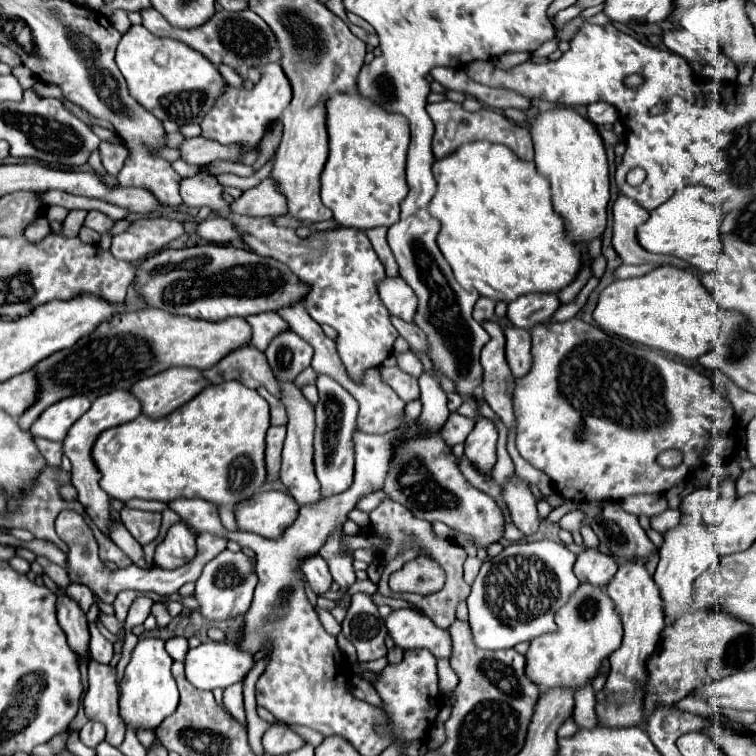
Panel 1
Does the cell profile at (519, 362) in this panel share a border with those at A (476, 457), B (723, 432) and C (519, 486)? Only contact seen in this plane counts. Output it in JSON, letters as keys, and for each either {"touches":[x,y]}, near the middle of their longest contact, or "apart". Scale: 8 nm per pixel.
{"A":"apart","B":{"touches":[531,356]},"C":"apart"}

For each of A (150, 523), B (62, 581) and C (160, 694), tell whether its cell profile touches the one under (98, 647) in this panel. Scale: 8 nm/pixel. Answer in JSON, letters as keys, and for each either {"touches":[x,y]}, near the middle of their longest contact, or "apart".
{"A":"apart","B":"apart","C":"apart"}

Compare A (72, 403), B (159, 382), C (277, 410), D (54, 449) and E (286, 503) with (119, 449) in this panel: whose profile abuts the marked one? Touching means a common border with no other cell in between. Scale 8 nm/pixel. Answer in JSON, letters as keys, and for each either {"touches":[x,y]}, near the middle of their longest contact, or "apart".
{"A":"apart","B":{"touches":[175,409]},"C":{"touches":[267,402]},"D":"apart","E":{"touches":[251,497]}}

